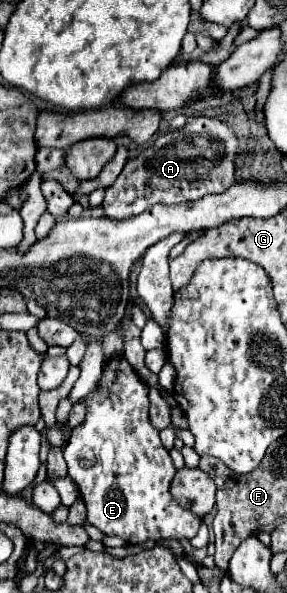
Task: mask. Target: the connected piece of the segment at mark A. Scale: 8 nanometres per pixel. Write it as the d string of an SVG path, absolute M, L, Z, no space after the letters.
M197 117L183 129L159 135L153 147L147 147L125 163L117 181L105 191L105 217L123 221L141 215L155 203L187 203L209 193L227 191L233 185L233 173L237 169L237 145L239 141L233 129L209 117Z

